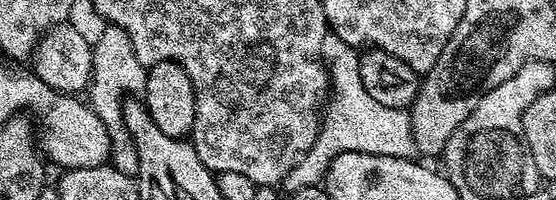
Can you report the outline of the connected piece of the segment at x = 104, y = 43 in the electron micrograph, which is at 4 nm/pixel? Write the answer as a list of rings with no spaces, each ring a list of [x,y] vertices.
[[[107,25],[101,39],[94,43],[92,51],[92,73],[89,84],[89,106],[101,117],[105,129],[111,138],[111,159],[113,166],[126,175],[134,176],[139,169],[139,157],[135,142],[127,132],[123,120],[123,105],[128,97],[142,92],[147,85],[148,68],[133,53],[133,41],[129,41],[129,33],[120,27]]]

